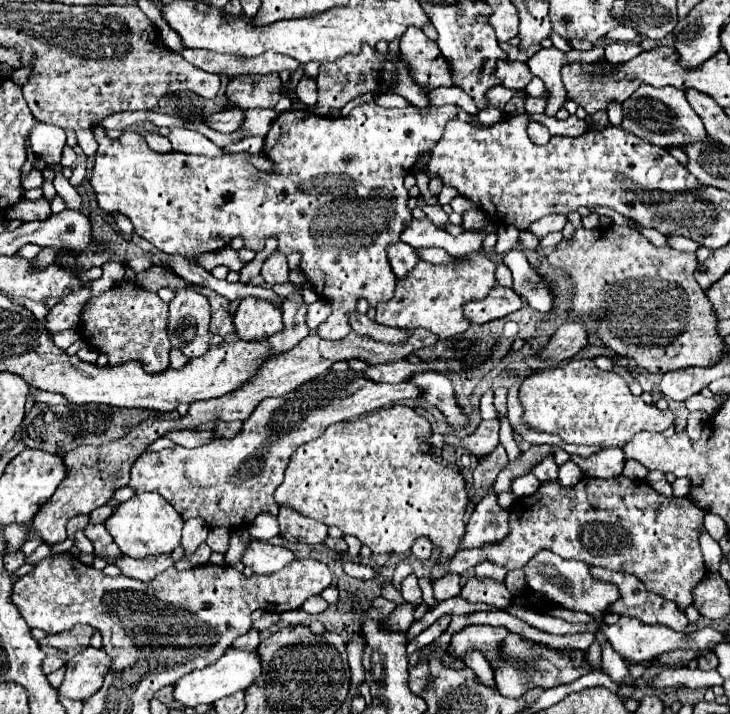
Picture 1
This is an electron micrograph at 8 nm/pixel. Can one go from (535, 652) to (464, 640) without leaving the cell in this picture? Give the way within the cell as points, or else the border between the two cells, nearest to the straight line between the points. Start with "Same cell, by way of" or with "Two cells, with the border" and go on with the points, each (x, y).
Two cells, with the border (502, 661), (502, 655), (499, 653), (500, 648), (502, 648), (504, 640), (508, 637), (508, 634), (510, 633)

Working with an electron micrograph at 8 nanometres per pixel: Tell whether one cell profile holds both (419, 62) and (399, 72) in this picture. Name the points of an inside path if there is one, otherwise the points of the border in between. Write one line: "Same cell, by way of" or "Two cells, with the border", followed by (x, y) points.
Two cells, with the border (400, 52), (409, 64), (410, 76), (413, 76), (413, 79), (425, 91), (429, 91)

